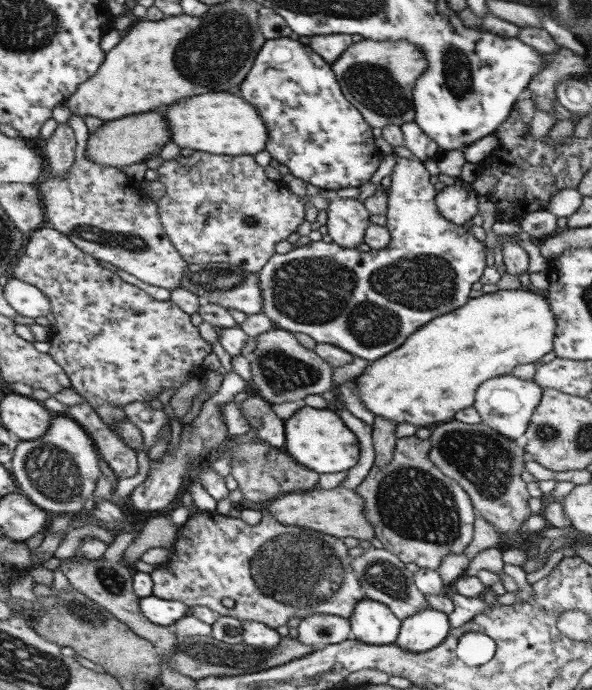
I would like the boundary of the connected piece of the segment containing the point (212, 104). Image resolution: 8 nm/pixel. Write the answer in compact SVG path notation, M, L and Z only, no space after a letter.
M227 91L181 98L157 109L162 109L170 132L169 140L179 148L232 157L253 156L266 147L268 132L258 112L241 96Z

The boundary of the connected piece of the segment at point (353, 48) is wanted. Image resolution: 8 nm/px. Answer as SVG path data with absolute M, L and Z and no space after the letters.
M363 39L349 44L330 67L345 100L357 109L370 128L383 128L387 124L400 126L414 120L414 105L411 102L413 85L416 78L426 69L424 54L414 44L405 41Z

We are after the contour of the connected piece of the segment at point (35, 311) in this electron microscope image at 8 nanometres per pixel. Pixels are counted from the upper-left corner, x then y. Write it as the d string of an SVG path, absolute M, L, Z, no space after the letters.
M10 278L2 286L4 301L21 316L45 316L50 312L47 297L34 286Z

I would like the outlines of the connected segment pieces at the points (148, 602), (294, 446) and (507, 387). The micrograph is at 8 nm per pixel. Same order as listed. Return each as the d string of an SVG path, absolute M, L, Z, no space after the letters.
M147 595L138 598L141 614L153 624L170 628L179 617L186 615L187 606L178 600L163 600L162 598Z
M302 406L284 421L284 444L281 450L297 463L318 474L331 474L351 468L357 462L359 443L357 435L353 435L337 417L327 408L316 410Z
M510 375L497 376L479 384L472 406L485 426L511 441L522 441L531 415L540 402L541 394L543 389L533 380L519 380Z

